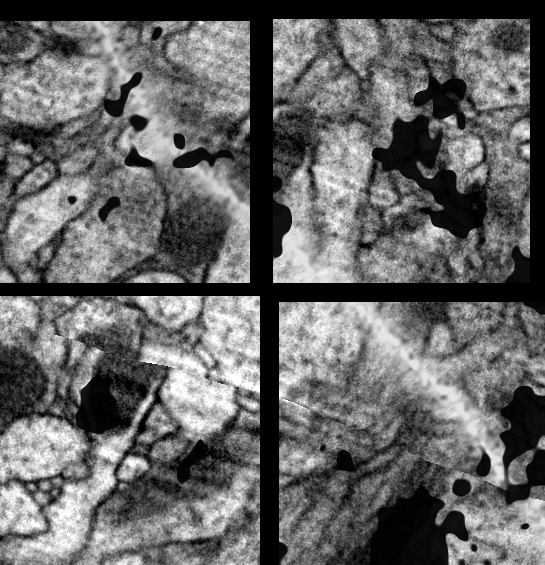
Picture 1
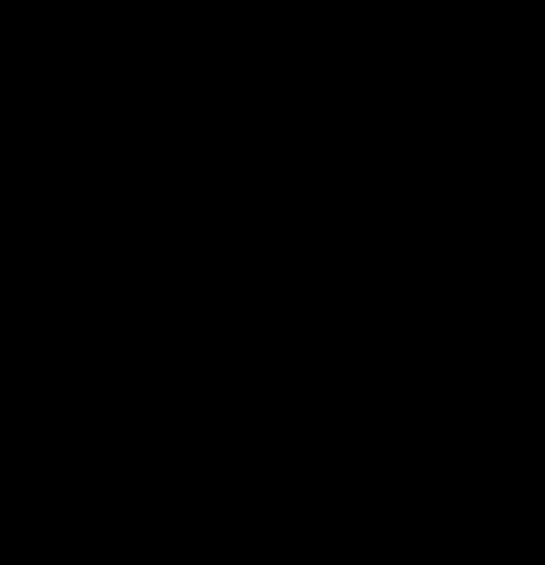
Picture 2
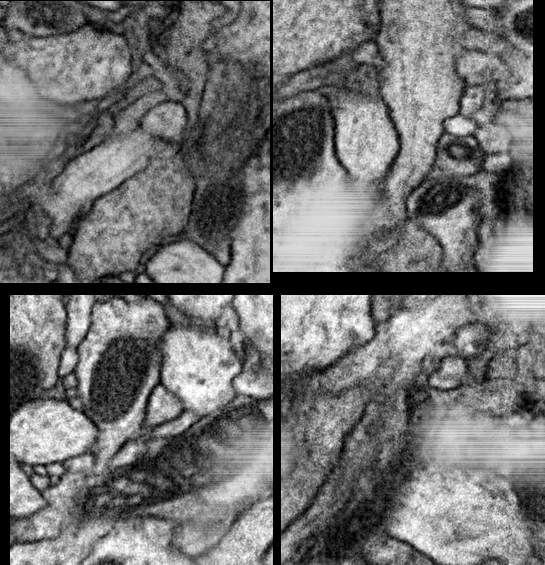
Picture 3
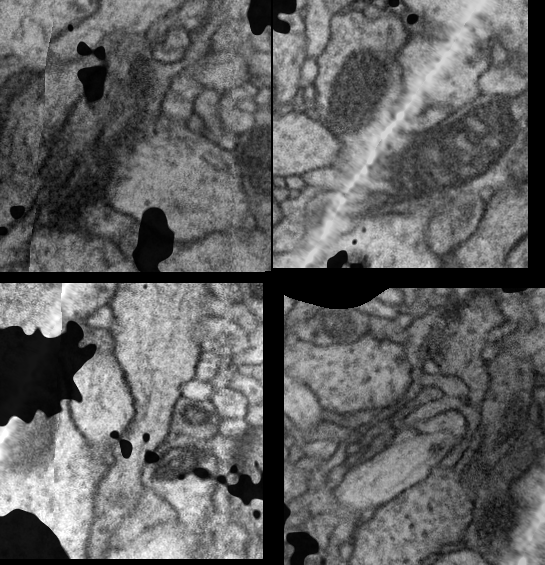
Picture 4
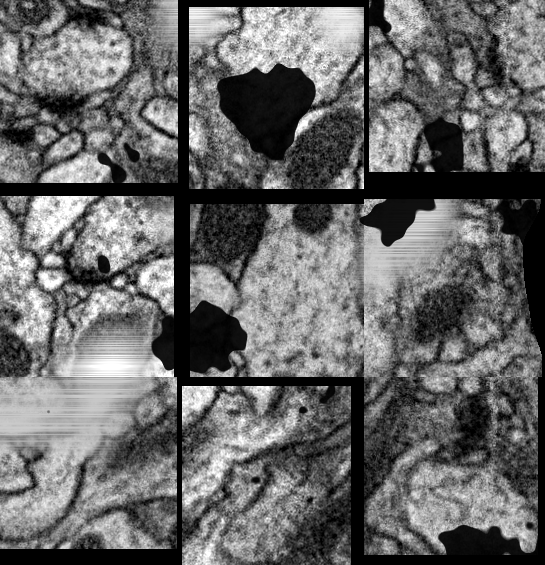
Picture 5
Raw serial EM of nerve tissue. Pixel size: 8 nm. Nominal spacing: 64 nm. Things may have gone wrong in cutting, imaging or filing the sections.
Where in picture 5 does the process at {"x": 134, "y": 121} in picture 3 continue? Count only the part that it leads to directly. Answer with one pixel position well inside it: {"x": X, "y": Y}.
{"x": 101, "y": 139}

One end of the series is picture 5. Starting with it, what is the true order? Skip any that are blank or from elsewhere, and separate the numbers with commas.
5, 1, 3, 4

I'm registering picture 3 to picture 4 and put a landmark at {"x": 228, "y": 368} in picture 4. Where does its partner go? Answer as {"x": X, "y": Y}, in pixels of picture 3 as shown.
{"x": 493, "y": 103}

